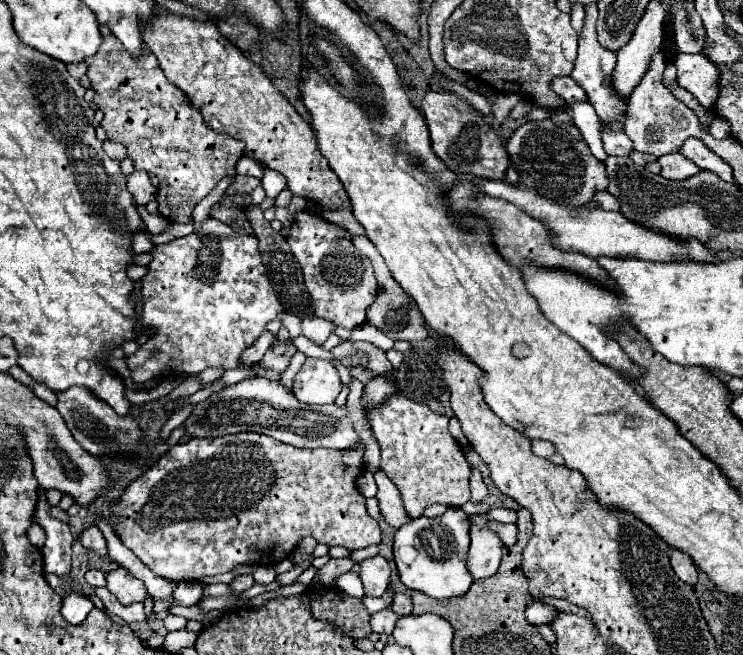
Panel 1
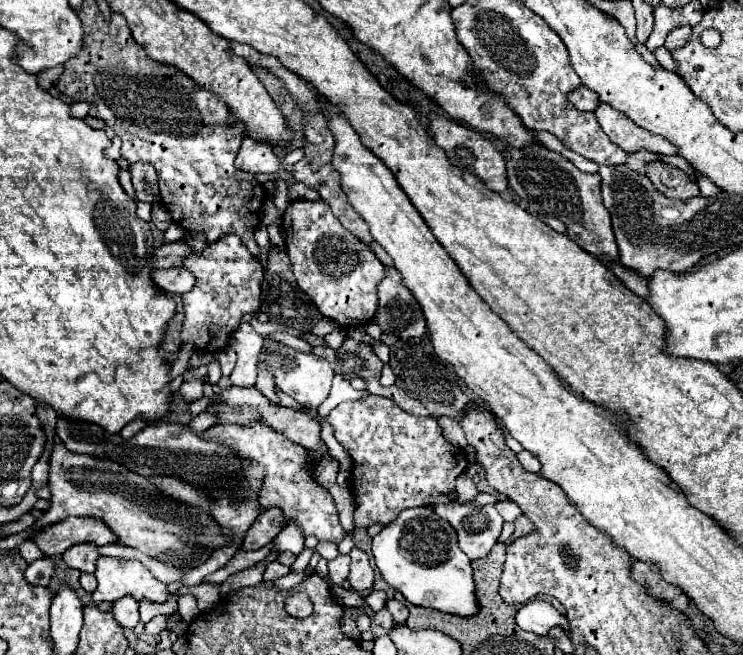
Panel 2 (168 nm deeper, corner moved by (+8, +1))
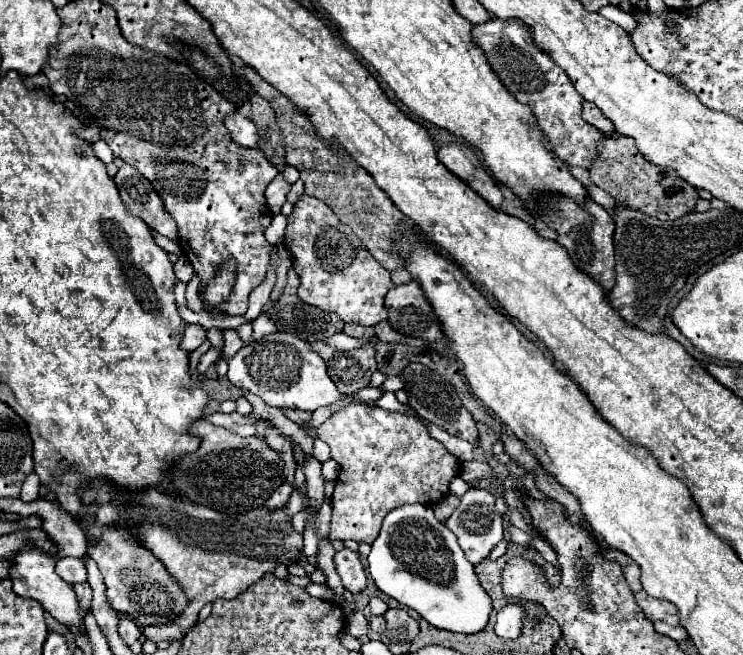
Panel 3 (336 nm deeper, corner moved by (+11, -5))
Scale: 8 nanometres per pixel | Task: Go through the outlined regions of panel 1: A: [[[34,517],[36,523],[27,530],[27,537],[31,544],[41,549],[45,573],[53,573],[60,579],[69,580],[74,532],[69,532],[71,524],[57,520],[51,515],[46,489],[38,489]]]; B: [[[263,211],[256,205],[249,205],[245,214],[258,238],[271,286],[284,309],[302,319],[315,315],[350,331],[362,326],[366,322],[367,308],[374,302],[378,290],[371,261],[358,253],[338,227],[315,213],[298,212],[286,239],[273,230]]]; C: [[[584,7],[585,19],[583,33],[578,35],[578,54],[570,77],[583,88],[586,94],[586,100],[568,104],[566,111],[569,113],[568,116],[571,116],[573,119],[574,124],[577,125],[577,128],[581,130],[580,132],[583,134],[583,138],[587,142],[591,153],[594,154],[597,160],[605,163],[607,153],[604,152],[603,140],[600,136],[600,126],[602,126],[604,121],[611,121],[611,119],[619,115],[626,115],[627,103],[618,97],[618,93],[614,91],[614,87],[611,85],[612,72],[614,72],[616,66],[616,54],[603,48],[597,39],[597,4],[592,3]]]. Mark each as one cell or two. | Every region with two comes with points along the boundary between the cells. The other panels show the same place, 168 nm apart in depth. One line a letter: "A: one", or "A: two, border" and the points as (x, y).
A: two, border (36, 522), (43, 530), (45, 536), (41, 549)
B: two, border (286, 239), (292, 255), (300, 265), (305, 290), (314, 314)
C: two, border (586, 99), (592, 105), (598, 117), (603, 121)

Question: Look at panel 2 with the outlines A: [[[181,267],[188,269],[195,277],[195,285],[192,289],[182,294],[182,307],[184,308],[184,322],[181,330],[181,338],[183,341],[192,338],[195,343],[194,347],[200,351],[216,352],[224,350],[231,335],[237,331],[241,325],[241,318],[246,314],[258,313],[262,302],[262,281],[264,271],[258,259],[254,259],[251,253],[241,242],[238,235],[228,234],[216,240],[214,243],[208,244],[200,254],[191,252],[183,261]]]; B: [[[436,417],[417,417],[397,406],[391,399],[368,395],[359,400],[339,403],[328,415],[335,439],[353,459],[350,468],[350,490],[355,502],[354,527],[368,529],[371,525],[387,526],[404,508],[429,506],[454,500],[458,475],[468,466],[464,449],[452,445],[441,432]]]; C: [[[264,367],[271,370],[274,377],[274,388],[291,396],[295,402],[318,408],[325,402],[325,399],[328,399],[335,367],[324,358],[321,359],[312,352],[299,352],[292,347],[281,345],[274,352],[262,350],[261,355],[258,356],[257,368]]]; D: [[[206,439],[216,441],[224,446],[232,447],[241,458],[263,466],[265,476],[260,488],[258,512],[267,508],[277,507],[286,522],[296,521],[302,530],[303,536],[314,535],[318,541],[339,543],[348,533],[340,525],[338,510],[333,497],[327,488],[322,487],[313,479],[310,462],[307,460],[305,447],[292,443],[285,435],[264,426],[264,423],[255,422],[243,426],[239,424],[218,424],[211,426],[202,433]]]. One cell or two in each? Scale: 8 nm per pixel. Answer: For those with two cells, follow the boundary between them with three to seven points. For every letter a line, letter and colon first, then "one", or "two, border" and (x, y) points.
A: one
B: one
C: one
D: one

